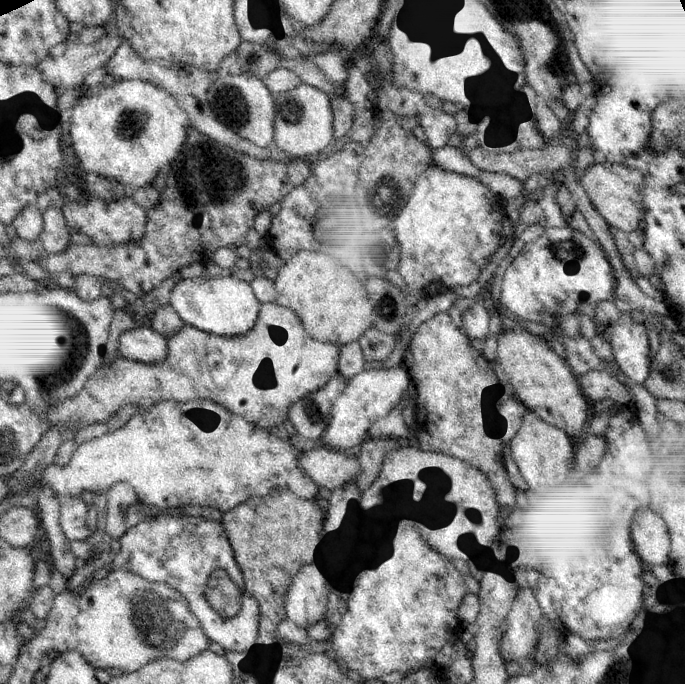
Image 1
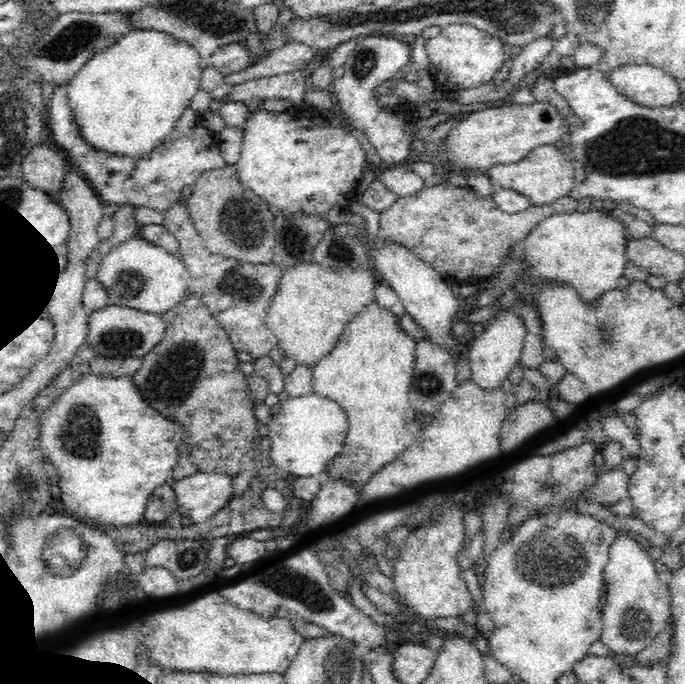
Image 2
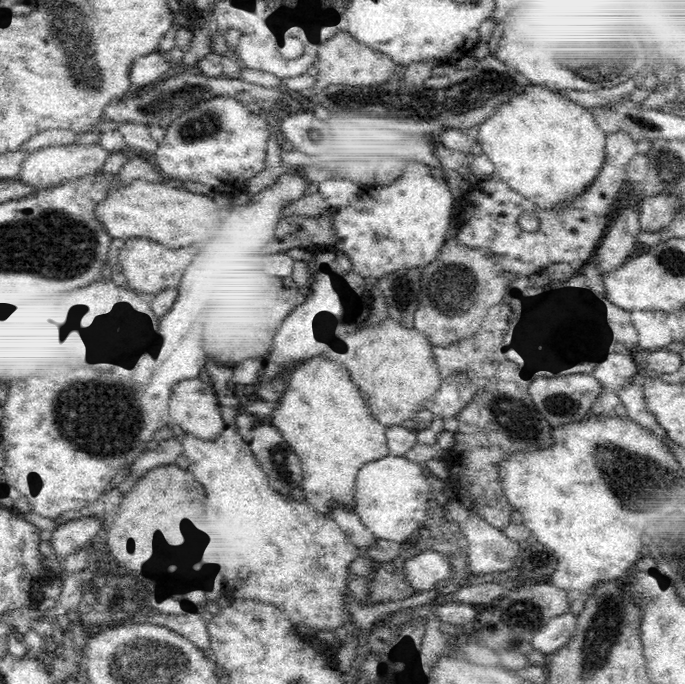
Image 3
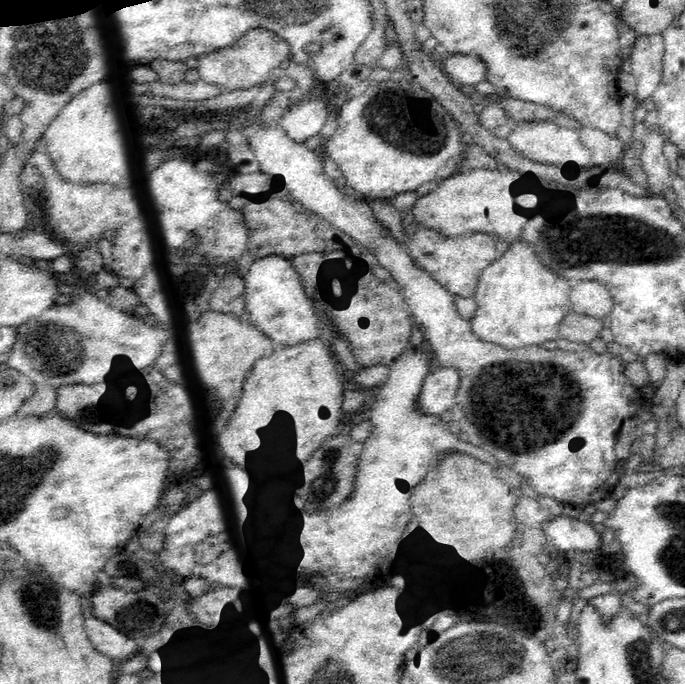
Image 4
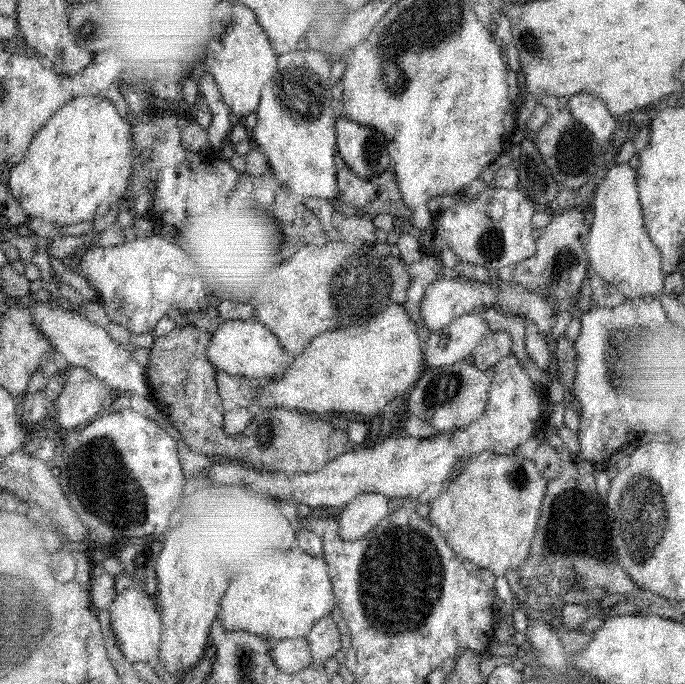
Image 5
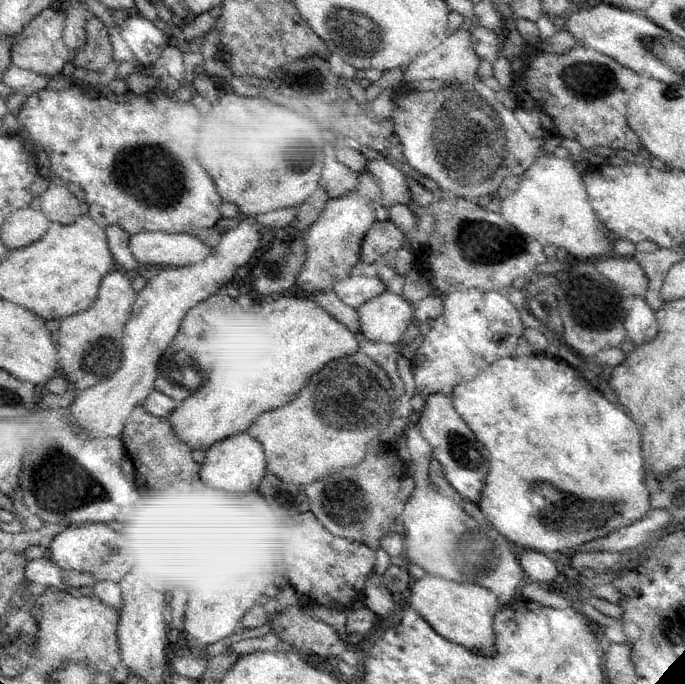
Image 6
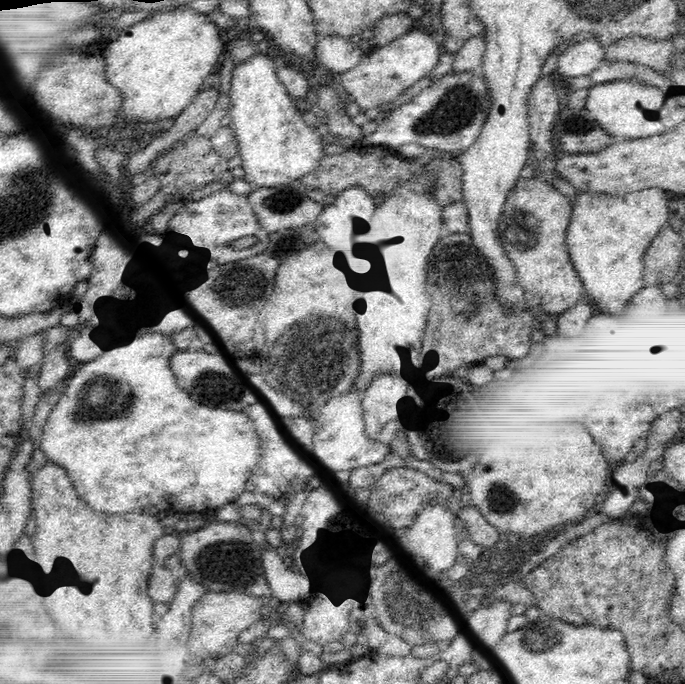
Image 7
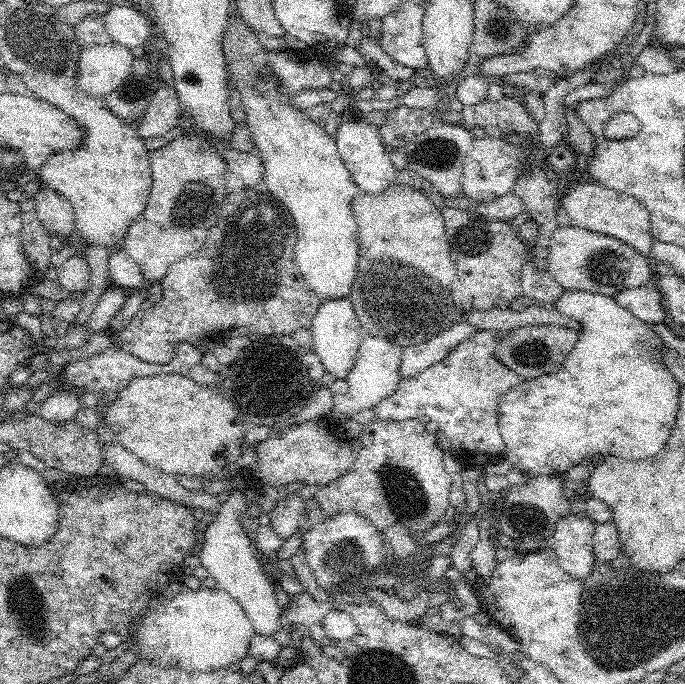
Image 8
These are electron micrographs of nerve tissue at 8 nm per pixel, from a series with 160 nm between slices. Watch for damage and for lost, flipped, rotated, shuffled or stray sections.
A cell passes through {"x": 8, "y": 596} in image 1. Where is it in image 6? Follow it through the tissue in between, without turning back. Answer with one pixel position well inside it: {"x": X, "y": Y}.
{"x": 454, "y": 60}

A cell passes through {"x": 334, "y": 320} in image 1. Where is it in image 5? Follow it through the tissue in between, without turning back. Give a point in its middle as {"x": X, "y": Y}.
{"x": 321, "y": 287}

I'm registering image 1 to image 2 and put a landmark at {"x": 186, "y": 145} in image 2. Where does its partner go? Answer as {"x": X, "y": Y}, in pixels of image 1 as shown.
{"x": 441, "y": 113}

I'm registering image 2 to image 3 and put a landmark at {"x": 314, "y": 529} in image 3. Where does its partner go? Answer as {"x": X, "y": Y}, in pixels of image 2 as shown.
{"x": 396, "y": 466}

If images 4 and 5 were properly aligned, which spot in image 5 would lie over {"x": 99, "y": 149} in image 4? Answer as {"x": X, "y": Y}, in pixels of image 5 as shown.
{"x": 109, "y": 143}

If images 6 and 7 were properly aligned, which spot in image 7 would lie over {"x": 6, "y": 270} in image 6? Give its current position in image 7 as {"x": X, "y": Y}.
{"x": 652, "y": 223}

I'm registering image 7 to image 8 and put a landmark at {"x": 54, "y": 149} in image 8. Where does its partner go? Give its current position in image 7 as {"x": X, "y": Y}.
{"x": 661, "y": 176}

